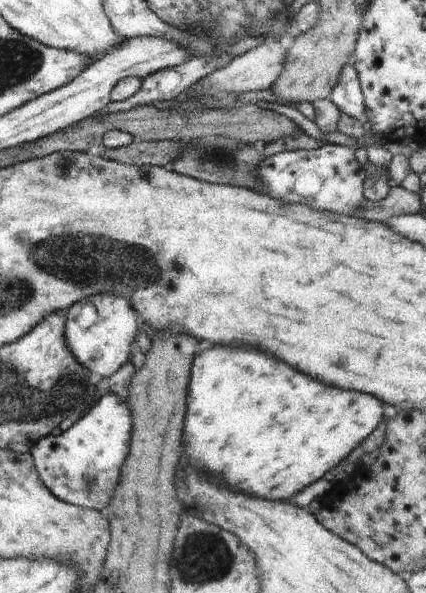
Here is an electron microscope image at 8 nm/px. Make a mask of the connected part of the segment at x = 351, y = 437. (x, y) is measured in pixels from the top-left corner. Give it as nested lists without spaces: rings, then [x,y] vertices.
[[[203,345],[194,356],[192,372],[190,377],[190,387],[188,392],[188,402],[186,405],[185,433],[183,433],[183,447],[192,461],[192,464],[201,469],[205,478],[219,480],[235,491],[245,491],[245,494],[255,498],[266,500],[289,502],[294,500],[295,495],[305,489],[311,483],[323,478],[327,471],[337,467],[353,449],[362,443],[373,433],[373,430],[385,419],[383,416],[383,402],[373,395],[366,393],[353,393],[336,387],[325,387],[323,383],[317,383],[315,379],[309,379],[309,375],[299,373],[297,369],[269,357],[261,355],[259,351],[249,351],[241,347],[209,347]]]

